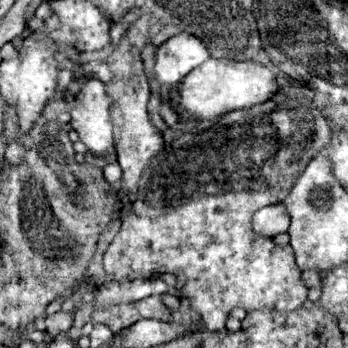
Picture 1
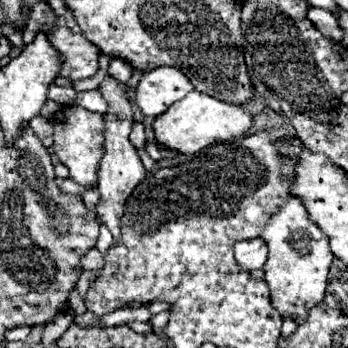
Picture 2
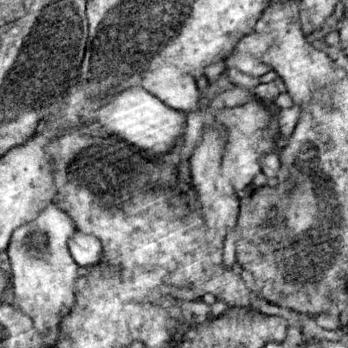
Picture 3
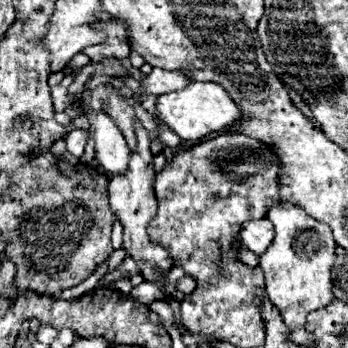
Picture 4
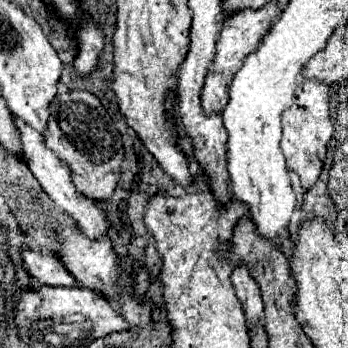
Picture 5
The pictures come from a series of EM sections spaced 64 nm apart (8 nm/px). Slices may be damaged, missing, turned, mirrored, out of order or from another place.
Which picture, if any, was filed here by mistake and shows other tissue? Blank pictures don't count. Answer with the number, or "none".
5

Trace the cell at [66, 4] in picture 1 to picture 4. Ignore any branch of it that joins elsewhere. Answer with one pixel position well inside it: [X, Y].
[116, 47]

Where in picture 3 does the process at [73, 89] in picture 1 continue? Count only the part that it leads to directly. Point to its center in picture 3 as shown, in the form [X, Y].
[251, 130]

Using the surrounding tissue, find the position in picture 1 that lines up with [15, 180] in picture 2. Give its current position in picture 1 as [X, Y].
[35, 158]

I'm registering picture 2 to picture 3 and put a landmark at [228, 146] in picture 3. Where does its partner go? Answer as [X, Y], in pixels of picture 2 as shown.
[102, 152]

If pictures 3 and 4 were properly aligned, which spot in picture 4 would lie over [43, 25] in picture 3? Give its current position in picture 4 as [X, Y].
[309, 28]

